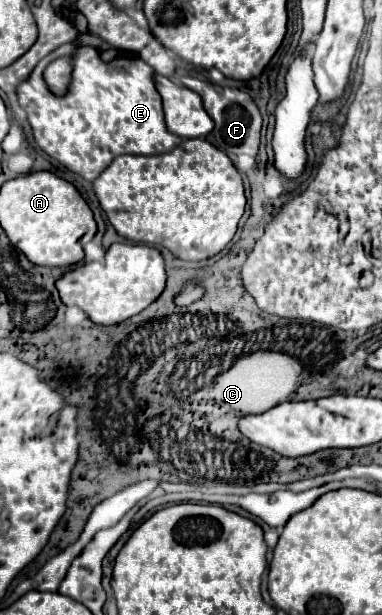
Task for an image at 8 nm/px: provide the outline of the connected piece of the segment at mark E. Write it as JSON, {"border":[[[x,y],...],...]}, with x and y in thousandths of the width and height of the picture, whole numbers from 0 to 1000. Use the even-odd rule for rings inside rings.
{"border":[[[162,72],[141,85],[131,85],[120,94],[99,101],[89,117],[73,130],[63,130],[47,143],[47,169],[68,179],[73,198],[84,202],[89,228],[94,234],[141,260],[168,267],[178,276],[220,286],[220,293],[246,293],[262,286],[262,280],[314,250],[424,250],[461,241],[476,224],[450,218],[435,208],[429,182],[424,182],[424,159],[403,140],[403,114],[377,101],[356,94],[304,94],[293,101],[267,101],[262,88],[241,75],[194,75],[194,72]],[[183,91],[188,94],[188,130],[178,140],[178,150],[168,156],[147,156],[131,150],[115,114],[120,107],[157,94]]]}

